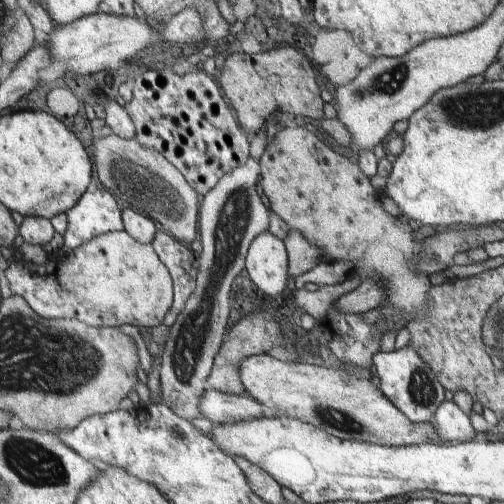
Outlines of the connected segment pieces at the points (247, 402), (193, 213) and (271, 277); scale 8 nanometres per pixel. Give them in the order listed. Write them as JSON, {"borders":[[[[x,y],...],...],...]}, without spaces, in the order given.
{"borders":[[[[209,388],[203,395],[200,405],[207,418],[212,424],[235,423],[252,421],[269,417],[265,414],[264,406],[253,396],[232,395],[220,390]]],[[[113,132],[93,141],[91,152],[99,182],[110,192],[115,192],[126,206],[136,207],[156,219],[164,230],[179,241],[189,244],[198,237],[198,192],[158,150],[144,148],[137,139],[124,139]]],[[[273,232],[261,233],[250,246],[246,268],[259,291],[272,297],[281,294],[290,268],[285,240]]]]}

